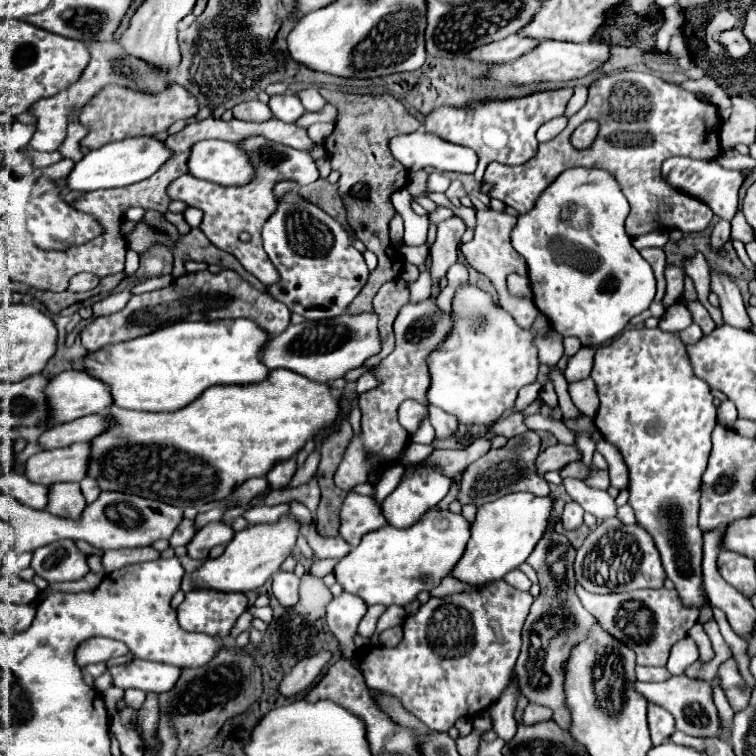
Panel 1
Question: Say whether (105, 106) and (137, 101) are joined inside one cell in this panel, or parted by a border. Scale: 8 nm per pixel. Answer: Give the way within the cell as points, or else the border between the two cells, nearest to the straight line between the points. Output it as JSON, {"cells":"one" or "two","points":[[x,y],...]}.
{"cells":"one","points":[[122,111]]}

